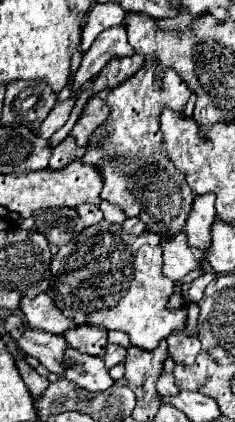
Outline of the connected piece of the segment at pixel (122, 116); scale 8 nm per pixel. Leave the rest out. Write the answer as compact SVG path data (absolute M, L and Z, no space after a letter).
M146 60L144 70L110 92L108 120L90 136L82 162L96 164L100 170L104 168L102 200L118 204L128 218L140 218L148 226L148 232L176 236L188 220L194 196L184 174L166 156L160 134L160 112L164 108L182 112L192 92L174 70L168 70L162 78L162 88L156 88L152 70L152 64Z

